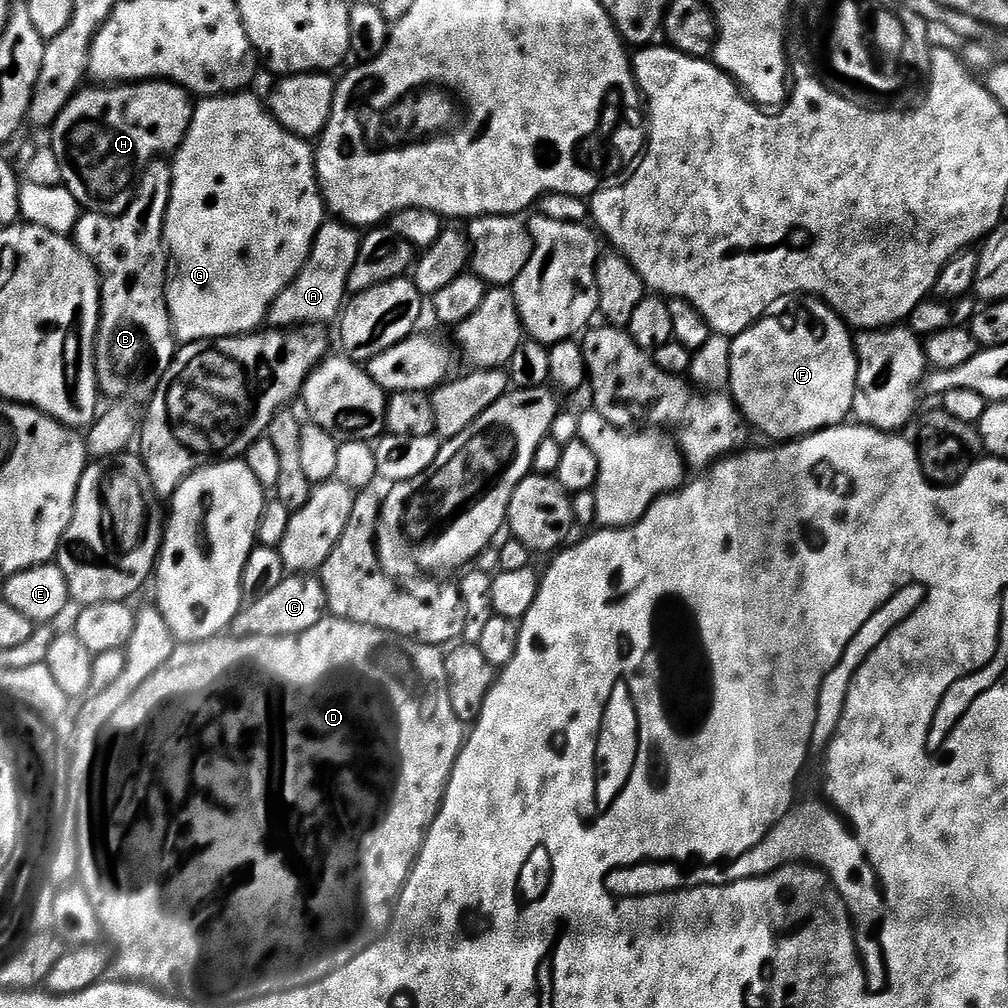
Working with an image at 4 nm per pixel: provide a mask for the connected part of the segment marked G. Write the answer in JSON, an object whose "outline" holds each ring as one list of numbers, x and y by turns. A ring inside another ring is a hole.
{"outline":[[245,90,201,99,193,107,188,133,174,153,172,193,168,203,168,213,164,219,164,242,168,245,170,257,166,295,172,328,176,331,177,341,184,344,223,336,242,336,257,331,267,321,268,311,274,298,278,298,278,294,286,290,289,282,300,273,302,266,308,261,312,243,316,240,318,230,326,219,326,201,324,195,320,193,320,180,316,176,316,154,313,145,305,137,296,136,290,129,285,128,266,107,265,101,263,104,258,97,251,96,250,93,251,91]]}

